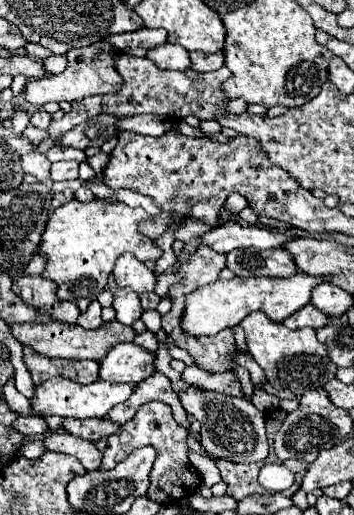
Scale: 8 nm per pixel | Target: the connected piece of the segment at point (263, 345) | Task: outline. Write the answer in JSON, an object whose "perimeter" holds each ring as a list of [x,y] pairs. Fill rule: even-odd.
{"perimeter":[[[254,311],[242,319],[242,329],[246,333],[246,345],[252,359],[264,369],[268,383],[278,391],[290,391],[300,397],[308,389],[320,389],[322,383],[328,383],[336,377],[336,367],[330,363],[326,349],[316,339],[316,331],[312,327],[302,329],[286,329],[282,323],[276,323],[266,317],[262,311]]]}

